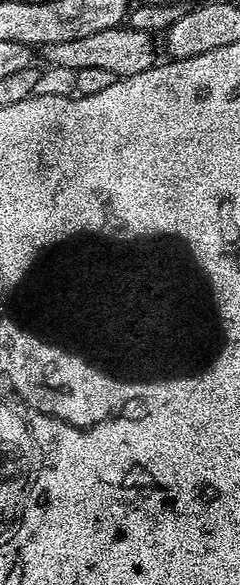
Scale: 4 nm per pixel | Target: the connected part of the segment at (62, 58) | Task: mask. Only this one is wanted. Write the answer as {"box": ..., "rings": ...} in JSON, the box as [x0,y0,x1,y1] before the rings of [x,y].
{"box":[36,24,160,78],"rings":[[[123,24],[116,28],[104,28],[104,32],[96,32],[92,36],[80,36],[80,40],[60,40],[56,44],[48,44],[47,46],[37,47],[36,54],[39,59],[46,61],[47,67],[55,66],[56,68],[72,68],[73,70],[83,70],[84,68],[105,68],[107,72],[112,72],[115,78],[127,78],[128,76],[136,76],[136,72],[148,72],[148,68],[152,68],[159,61],[158,50],[160,54],[160,46],[154,43],[155,35],[149,30],[137,30],[129,24]]]}

